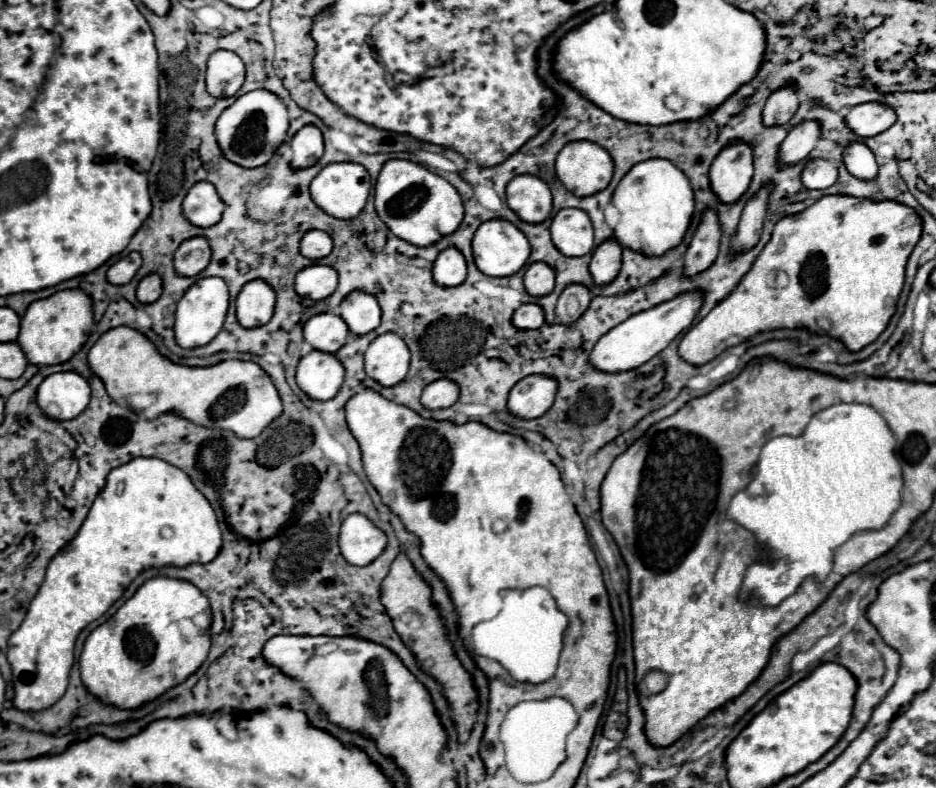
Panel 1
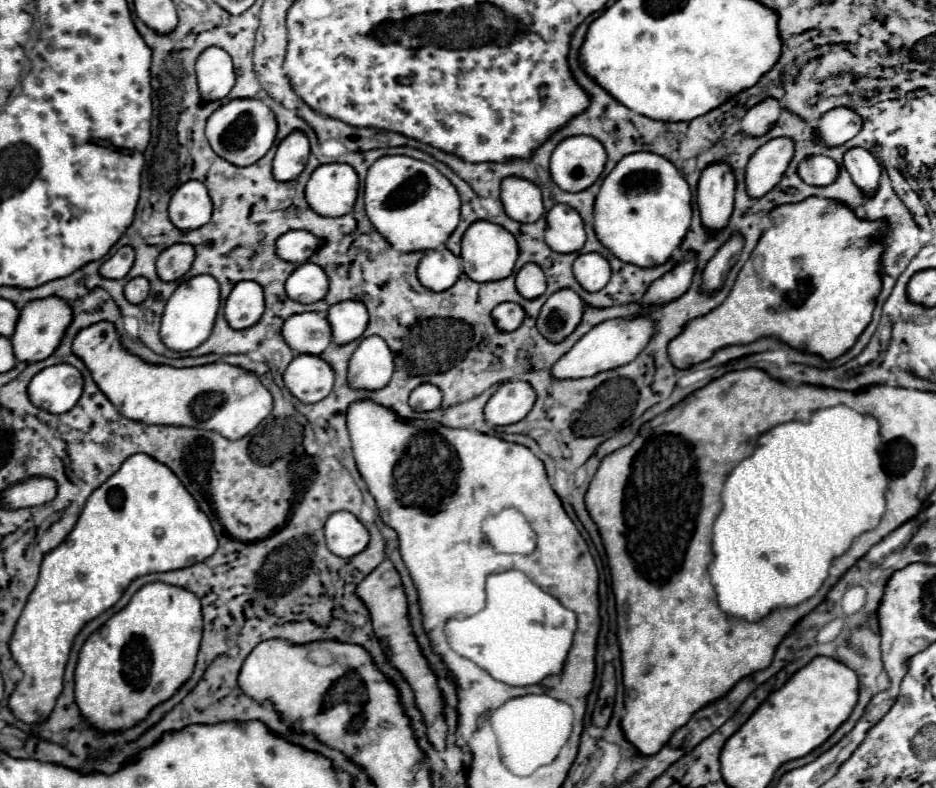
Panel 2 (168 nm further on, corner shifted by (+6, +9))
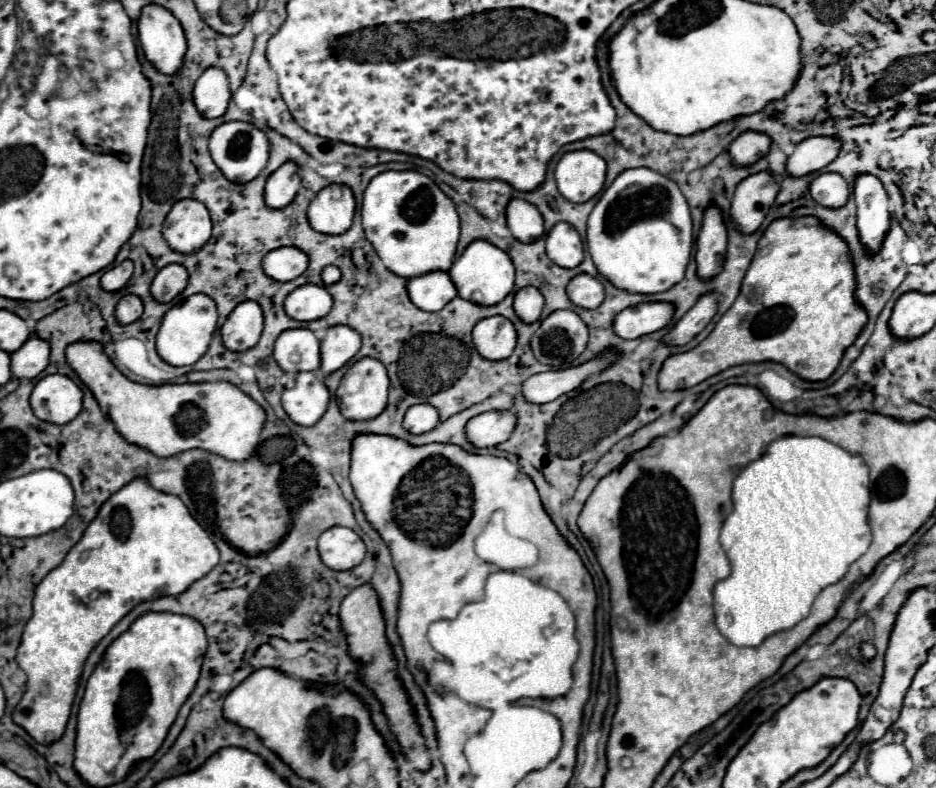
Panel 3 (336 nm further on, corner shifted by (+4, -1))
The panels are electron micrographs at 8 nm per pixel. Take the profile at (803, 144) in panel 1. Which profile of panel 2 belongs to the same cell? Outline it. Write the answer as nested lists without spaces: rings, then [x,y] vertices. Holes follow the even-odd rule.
[[[773,138],[763,144],[747,164],[747,192],[757,198],[769,192],[783,176],[795,152],[795,142],[791,138]]]

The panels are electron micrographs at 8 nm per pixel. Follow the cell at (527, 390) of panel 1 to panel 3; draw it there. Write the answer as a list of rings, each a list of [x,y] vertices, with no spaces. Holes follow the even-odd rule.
[[[483,412],[467,422],[465,434],[475,448],[491,448],[505,442],[511,436],[513,428],[515,428],[515,414]]]

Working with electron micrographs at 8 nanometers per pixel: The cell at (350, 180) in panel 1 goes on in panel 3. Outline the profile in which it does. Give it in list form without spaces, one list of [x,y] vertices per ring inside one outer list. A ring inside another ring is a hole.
[[[331,184],[323,188],[309,204],[307,220],[315,232],[337,236],[351,228],[355,198],[347,186]]]

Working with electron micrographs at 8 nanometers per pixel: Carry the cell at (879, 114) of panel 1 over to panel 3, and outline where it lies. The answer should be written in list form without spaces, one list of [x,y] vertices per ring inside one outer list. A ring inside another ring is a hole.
[[[823,136],[807,138],[799,142],[795,146],[795,152],[787,158],[785,172],[789,176],[799,178],[815,170],[821,170],[823,166],[827,166],[837,158],[839,148],[841,148],[841,142],[837,138],[823,138]]]

